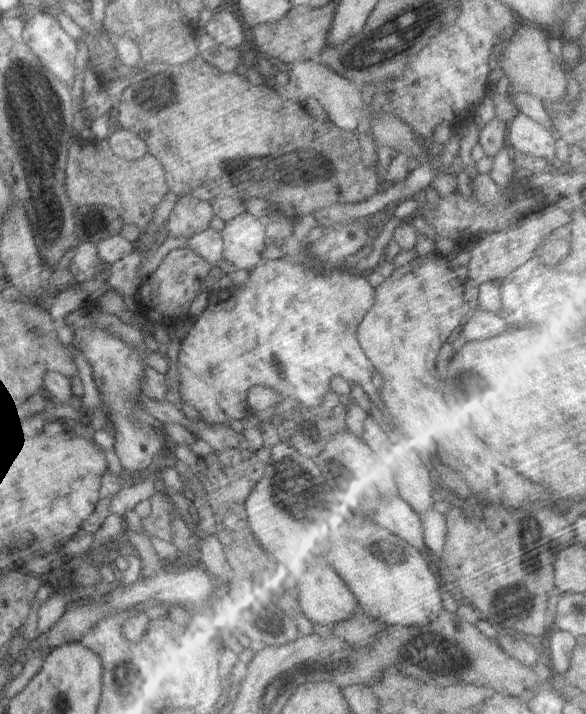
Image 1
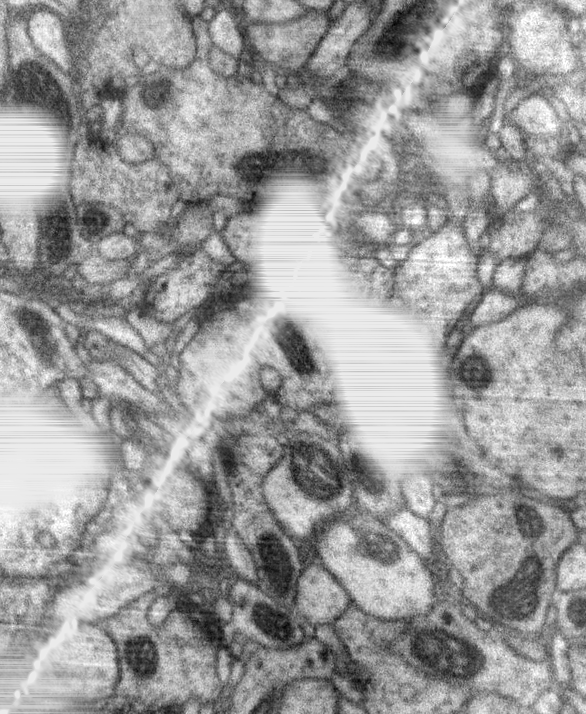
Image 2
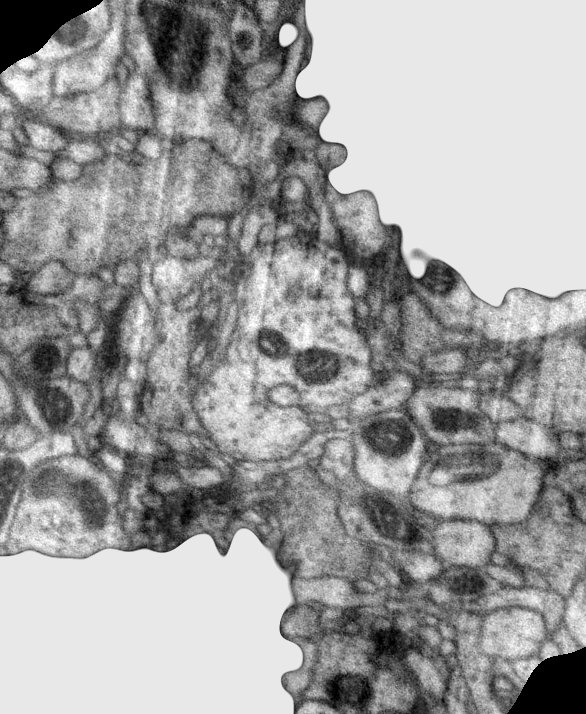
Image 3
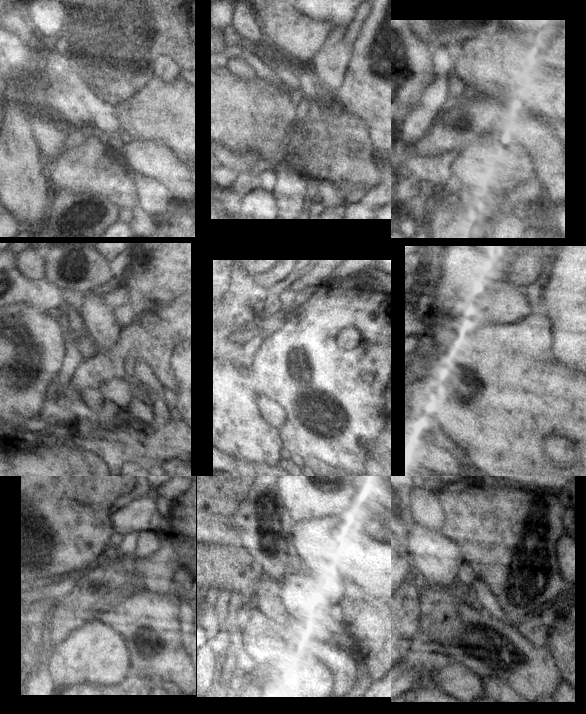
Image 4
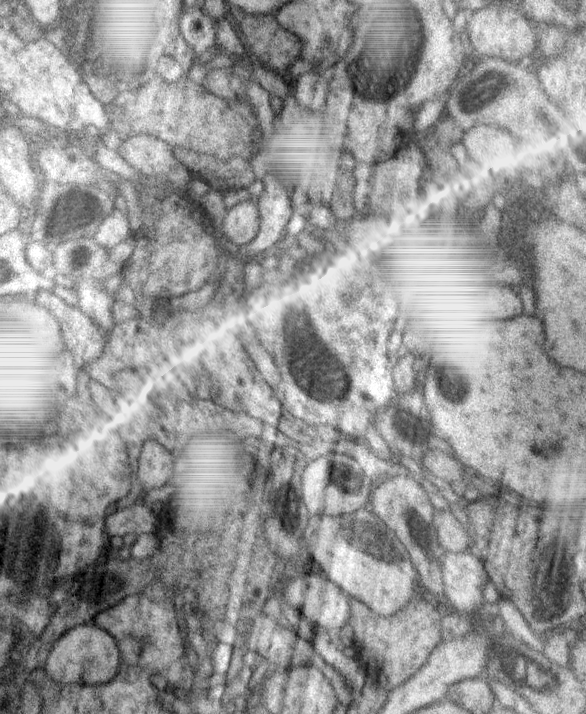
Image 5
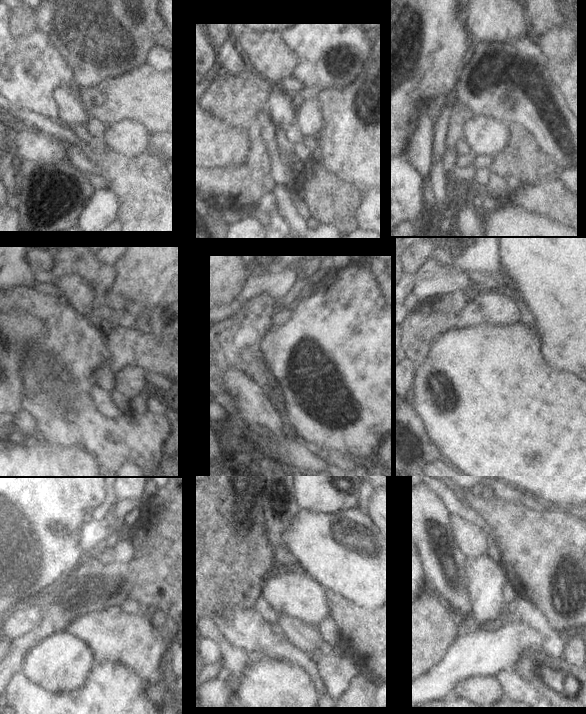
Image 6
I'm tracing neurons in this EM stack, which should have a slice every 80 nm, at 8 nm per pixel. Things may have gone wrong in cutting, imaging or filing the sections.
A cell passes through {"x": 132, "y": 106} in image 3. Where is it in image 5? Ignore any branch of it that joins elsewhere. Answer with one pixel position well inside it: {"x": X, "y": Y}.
{"x": 310, "y": 90}

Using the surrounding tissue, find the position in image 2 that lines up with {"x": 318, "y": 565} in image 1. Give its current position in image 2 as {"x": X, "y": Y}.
{"x": 317, "y": 567}

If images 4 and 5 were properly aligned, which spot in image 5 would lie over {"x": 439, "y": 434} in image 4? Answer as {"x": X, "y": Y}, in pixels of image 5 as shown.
{"x": 433, "y": 432}

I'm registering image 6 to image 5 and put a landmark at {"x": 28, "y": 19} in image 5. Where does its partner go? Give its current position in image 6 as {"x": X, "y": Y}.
{"x": 14, "y": 6}

